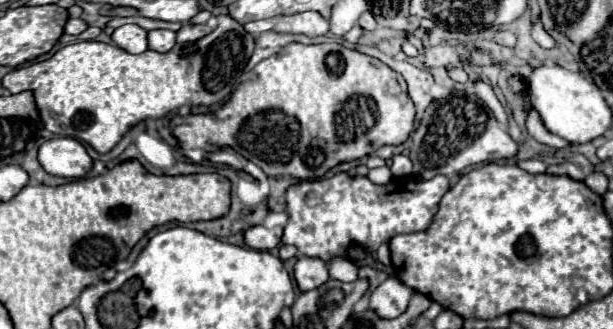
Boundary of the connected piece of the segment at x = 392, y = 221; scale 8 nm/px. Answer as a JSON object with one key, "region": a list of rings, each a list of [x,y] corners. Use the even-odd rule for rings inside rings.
{"region":[[[336,174],[324,180],[306,180],[286,192],[288,224],[284,228],[282,242],[294,244],[300,256],[312,256],[324,262],[336,254],[346,254],[352,244],[378,250],[382,242],[392,240],[396,234],[426,230],[446,190],[446,176],[402,182],[392,188],[392,192],[388,192],[388,184],[376,186],[364,176],[352,180],[348,174]]]}

